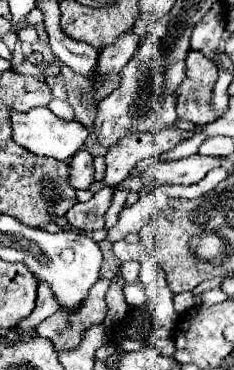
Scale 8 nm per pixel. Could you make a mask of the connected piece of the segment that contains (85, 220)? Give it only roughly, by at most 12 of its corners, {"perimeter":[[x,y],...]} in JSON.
{"perimeter":[[103,187],[77,203],[67,221],[81,231],[105,229],[113,189]]}

